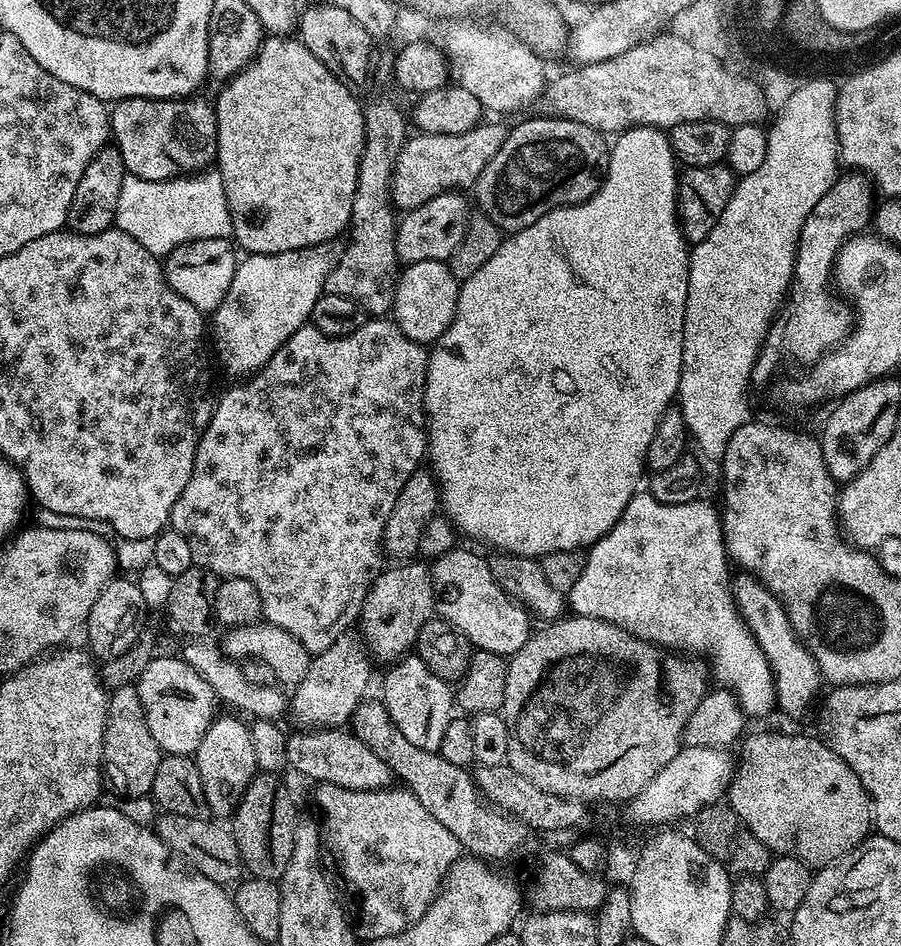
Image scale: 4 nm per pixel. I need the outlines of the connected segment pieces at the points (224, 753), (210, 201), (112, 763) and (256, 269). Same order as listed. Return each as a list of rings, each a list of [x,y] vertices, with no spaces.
[[[220,714],[213,719],[212,725],[206,730],[202,742],[194,753],[198,774],[202,774],[202,790],[206,794],[209,813],[212,814],[235,812],[236,803],[258,771],[254,762],[254,746],[248,733],[249,725],[243,724],[240,721],[243,719],[239,715],[228,715],[232,716]]]
[[[206,170],[201,174],[168,180],[146,180],[126,174],[118,198],[115,227],[158,258],[190,241],[229,239],[232,236],[232,219],[219,171]]]
[[[136,684],[111,689],[106,714],[103,771],[112,779],[111,791],[118,796],[148,796],[154,786],[154,774],[162,753],[150,726],[146,726],[146,710],[142,706],[140,690]]]
[[[327,240],[282,254],[243,257],[237,263],[226,298],[210,320],[210,330],[214,332],[214,342],[225,368],[237,376],[246,376],[263,366],[307,323],[314,303],[323,295],[326,278],[343,256],[344,252],[336,252]]]

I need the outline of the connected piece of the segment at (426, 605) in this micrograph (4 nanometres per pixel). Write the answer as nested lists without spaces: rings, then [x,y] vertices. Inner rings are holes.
[[[396,562],[393,568],[385,567],[364,599],[358,628],[377,661],[392,662],[403,657],[415,645],[422,622],[433,619],[436,595],[431,567],[424,562],[414,563]]]

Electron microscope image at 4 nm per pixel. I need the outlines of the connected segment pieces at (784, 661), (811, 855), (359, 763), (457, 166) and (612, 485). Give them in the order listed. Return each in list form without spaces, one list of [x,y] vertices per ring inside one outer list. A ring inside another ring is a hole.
[[[741,571],[730,583],[736,608],[771,667],[777,707],[790,716],[804,713],[822,685],[820,668],[812,651],[793,628],[784,603],[755,574]]]
[[[756,732],[753,736],[745,735],[738,744],[740,757],[736,756],[734,760],[732,780],[729,781],[726,791],[726,803],[732,807],[734,814],[738,814],[741,825],[752,832],[754,838],[758,838],[758,842],[765,844],[776,856],[793,856],[809,866],[827,866],[835,860],[840,860],[868,839],[874,828],[872,799],[868,797],[868,791],[862,786],[858,774],[854,774],[854,770],[850,770],[850,766],[846,766],[846,762],[842,762],[842,758],[838,758],[838,754],[834,754],[832,747],[824,743],[823,739],[813,736],[791,736],[788,732]]]
[[[320,726],[315,730],[304,731],[308,732],[296,732],[293,736],[291,733],[287,737],[286,758],[289,769],[293,768],[294,771],[309,776],[312,782],[333,784],[350,790],[374,790],[389,787],[393,783],[394,777],[390,766],[386,766],[386,762],[382,762],[382,758],[378,758],[378,754],[370,750],[370,746],[366,746],[366,742],[362,742],[353,731],[345,730],[340,726]]]
[[[481,122],[469,132],[454,134],[409,135],[404,141],[404,148],[398,154],[398,162],[392,175],[392,203],[397,209],[411,210],[422,206],[422,202],[430,202],[443,192],[475,185],[477,178],[486,170],[490,158],[502,150],[510,128],[504,124],[487,124]]]
[[[626,128],[615,137],[615,140],[608,154],[608,170],[604,174],[604,180],[600,184],[600,189],[590,199],[584,200],[580,204],[569,204],[567,208],[555,208],[553,212],[548,212],[542,218],[538,218],[538,222],[526,226],[520,232],[511,233],[501,242],[498,246],[498,251],[494,253],[494,258],[490,258],[490,262],[486,262],[486,266],[482,266],[482,270],[478,270],[478,274],[474,274],[468,280],[461,283],[454,322],[437,338],[435,344],[431,345],[428,352],[428,369],[426,370],[426,382],[424,383],[424,415],[428,430],[426,452],[430,460],[432,456],[430,466],[439,483],[443,511],[463,535],[465,532],[466,535],[473,536],[476,540],[485,540],[486,543],[493,544],[491,546],[493,549],[513,552],[519,556],[539,558],[558,550],[566,550],[567,552],[587,550],[592,545],[598,543],[620,521],[620,516],[626,510],[626,506],[632,501],[632,497],[637,495],[638,488],[636,488],[636,483],[639,482],[640,475],[645,475],[646,465],[644,459],[646,458],[646,450],[650,450],[650,438],[654,438],[654,430],[658,426],[662,414],[673,407],[680,391],[690,248],[685,241],[683,232],[680,230],[680,217],[678,215],[678,161],[676,155],[672,153],[672,144],[668,140],[668,132],[659,128]]]

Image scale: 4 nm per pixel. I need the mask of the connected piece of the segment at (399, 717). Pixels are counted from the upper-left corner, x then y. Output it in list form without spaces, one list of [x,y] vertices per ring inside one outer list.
[[[408,654],[403,658],[397,659],[389,668],[392,669],[384,676],[382,703],[394,722],[394,726],[398,730],[402,730],[403,736],[413,746],[422,746],[422,750],[439,752],[442,746],[442,733],[446,731],[446,726],[454,718],[454,692],[450,687],[449,681],[438,678],[438,674],[430,671],[426,666],[426,662],[422,662],[419,656],[415,654]]]

